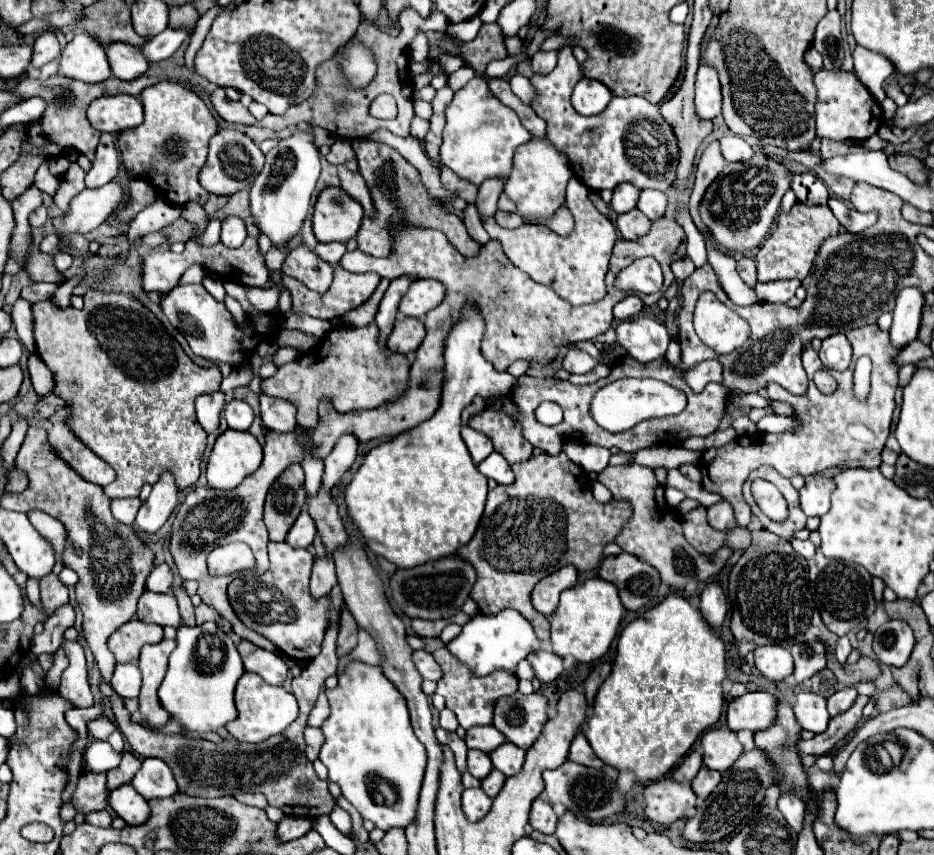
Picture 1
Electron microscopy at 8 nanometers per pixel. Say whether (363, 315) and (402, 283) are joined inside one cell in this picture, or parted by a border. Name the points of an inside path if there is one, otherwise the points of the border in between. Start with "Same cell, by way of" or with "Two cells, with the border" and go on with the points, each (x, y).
Two cells, with the border (375, 321), (375, 316), (377, 310), (379, 309), (380, 301), (383, 299), (383, 296), (385, 295), (387, 288), (390, 286), (390, 281)

